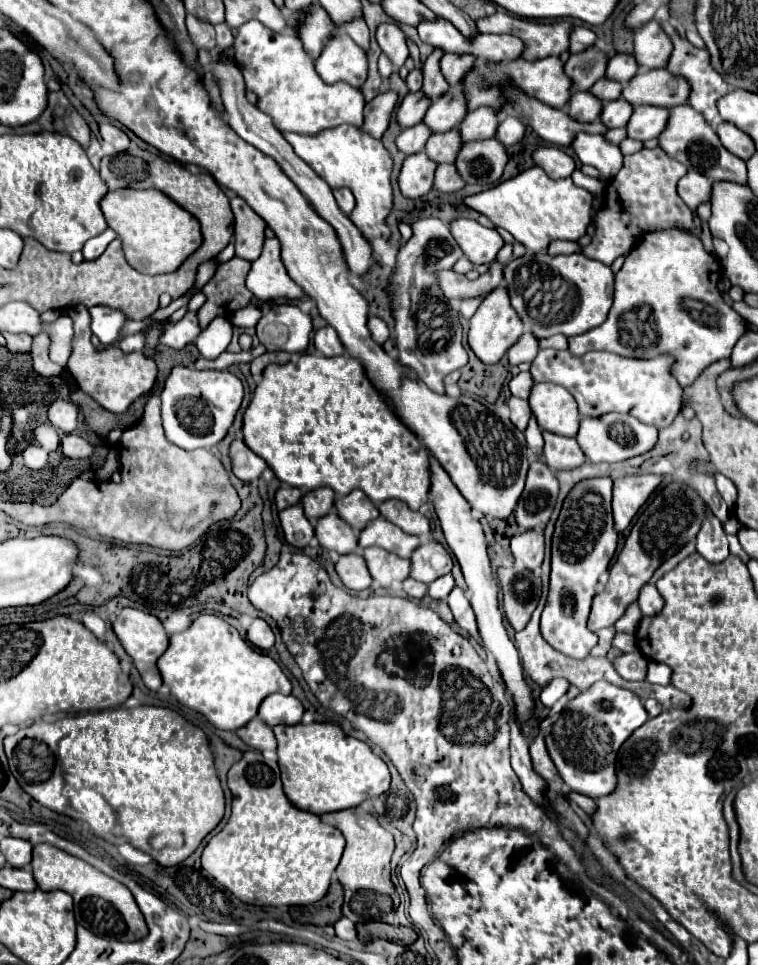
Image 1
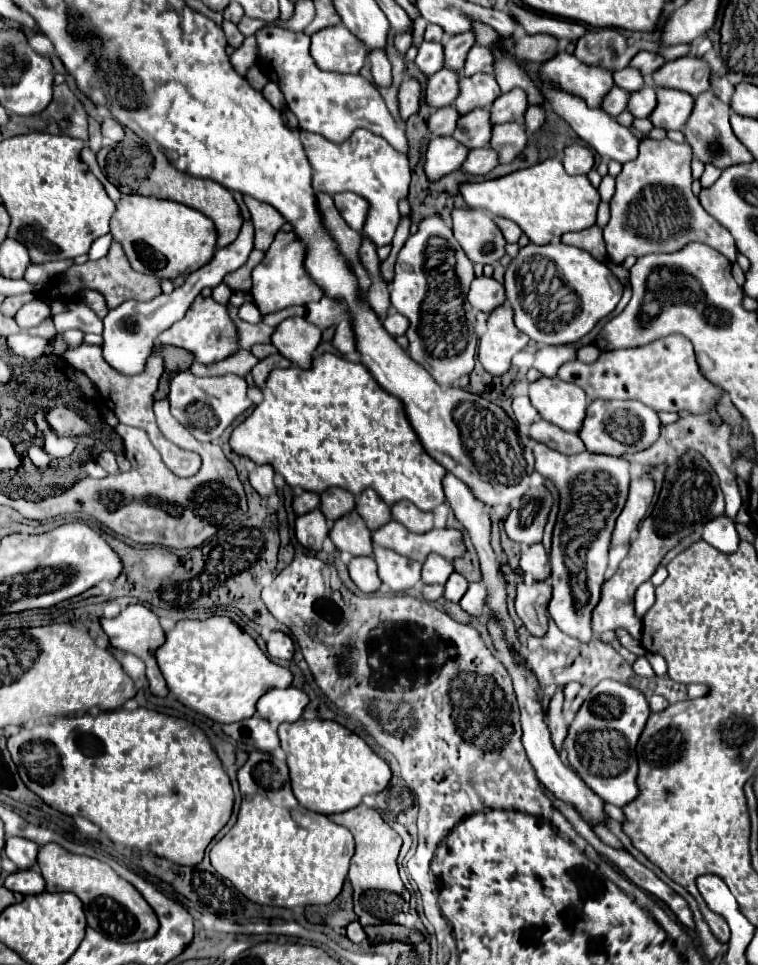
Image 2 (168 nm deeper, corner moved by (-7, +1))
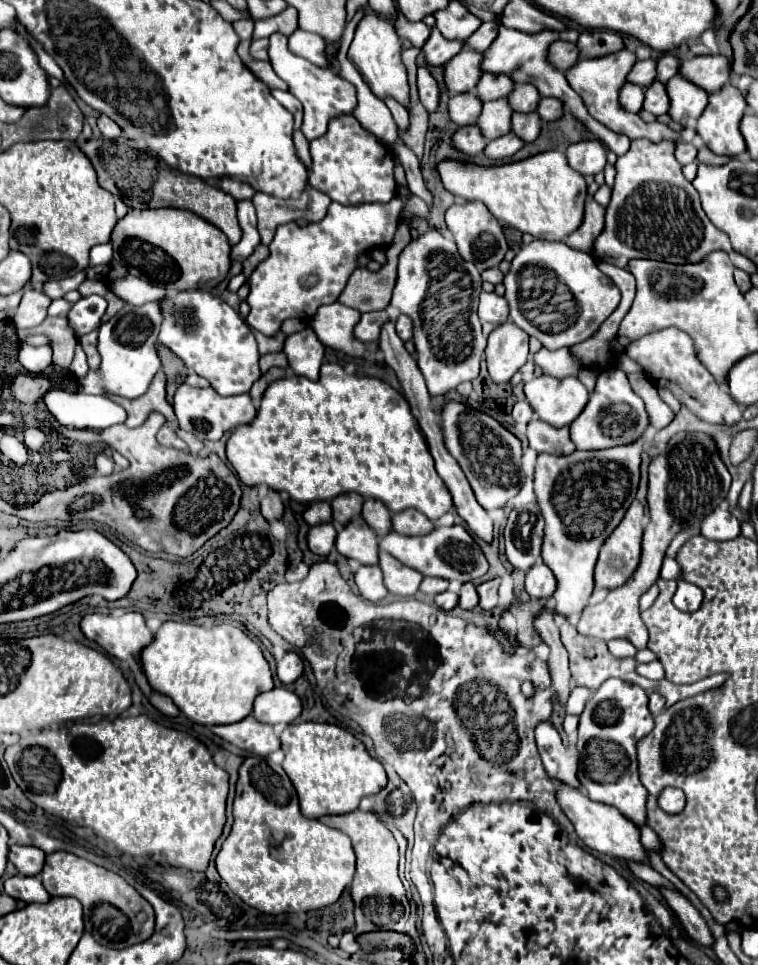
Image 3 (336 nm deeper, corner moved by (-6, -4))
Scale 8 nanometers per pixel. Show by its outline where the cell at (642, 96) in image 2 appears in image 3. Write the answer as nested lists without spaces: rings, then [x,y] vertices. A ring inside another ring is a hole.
[[[652,83],[646,87],[646,99],[642,109],[650,111],[652,115],[664,115],[668,111],[668,97],[664,91],[664,83]]]

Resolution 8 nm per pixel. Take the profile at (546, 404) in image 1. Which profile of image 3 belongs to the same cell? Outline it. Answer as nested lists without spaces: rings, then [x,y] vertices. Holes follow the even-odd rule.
[[[540,375],[528,383],[524,383],[524,393],[528,403],[532,405],[532,409],[536,411],[536,415],[554,425],[554,427],[566,427],[570,425],[586,407],[588,403],[588,391],[586,387],[578,381],[578,377],[566,377],[566,379],[554,379],[548,375]]]

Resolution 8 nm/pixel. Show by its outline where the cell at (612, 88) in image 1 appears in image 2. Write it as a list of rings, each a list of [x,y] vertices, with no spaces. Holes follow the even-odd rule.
[[[627,66],[623,70],[617,70],[617,72],[613,72],[613,78],[615,78],[615,84],[627,92],[635,92],[635,90],[643,88],[643,76],[639,74],[637,68]]]

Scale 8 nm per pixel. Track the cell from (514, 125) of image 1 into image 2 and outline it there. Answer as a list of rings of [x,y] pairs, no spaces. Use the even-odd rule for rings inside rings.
[[[531,104],[527,108],[527,114],[525,114],[525,126],[527,126],[527,130],[535,132],[535,130],[539,130],[543,126],[543,122],[545,122],[545,106]]]

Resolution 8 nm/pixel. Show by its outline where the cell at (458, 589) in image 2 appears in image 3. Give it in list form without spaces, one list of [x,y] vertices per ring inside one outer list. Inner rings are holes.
[[[464,583],[460,587],[460,599],[458,599],[458,607],[462,609],[474,609],[476,603],[478,603],[478,593],[476,593],[476,587],[472,583]]]

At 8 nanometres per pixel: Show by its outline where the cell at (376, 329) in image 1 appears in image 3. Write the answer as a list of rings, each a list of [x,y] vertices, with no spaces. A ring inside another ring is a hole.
[[[400,315],[396,319],[396,333],[402,341],[408,341],[412,339],[412,321],[406,317],[406,315]]]

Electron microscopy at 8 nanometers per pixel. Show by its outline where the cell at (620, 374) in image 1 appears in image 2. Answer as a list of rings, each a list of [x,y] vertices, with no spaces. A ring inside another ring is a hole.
[[[669,334],[645,346],[601,352],[601,358],[595,364],[583,364],[575,360],[563,364],[557,376],[581,386],[589,400],[639,398],[643,404],[651,406],[657,412],[687,410],[691,414],[707,414],[723,396],[723,390],[701,374],[693,354],[693,346],[683,334]]]

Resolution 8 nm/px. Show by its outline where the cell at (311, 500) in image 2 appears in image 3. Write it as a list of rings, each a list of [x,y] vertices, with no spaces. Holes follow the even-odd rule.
[[[316,501],[316,503],[310,503],[308,509],[302,513],[304,521],[308,525],[318,525],[318,523],[328,523],[332,521],[332,509],[328,503],[324,501]]]

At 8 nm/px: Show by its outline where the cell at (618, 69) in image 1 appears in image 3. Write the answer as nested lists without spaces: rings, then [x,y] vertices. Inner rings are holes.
[[[662,55],[662,57],[658,59],[658,79],[656,79],[656,81],[666,83],[670,77],[674,77],[674,75],[678,73],[678,65],[680,65],[680,61],[678,61],[676,57],[672,57],[672,55]]]

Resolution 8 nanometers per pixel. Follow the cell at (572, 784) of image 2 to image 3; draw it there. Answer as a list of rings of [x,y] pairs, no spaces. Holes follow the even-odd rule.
[[[556,783],[556,799],[564,815],[572,821],[576,835],[586,843],[586,847],[598,853],[608,853],[616,859],[646,861],[646,851],[640,845],[638,827],[630,823],[630,819],[620,815],[616,807],[606,807],[606,803],[594,803],[584,791],[574,791],[574,787],[566,787],[566,783]]]

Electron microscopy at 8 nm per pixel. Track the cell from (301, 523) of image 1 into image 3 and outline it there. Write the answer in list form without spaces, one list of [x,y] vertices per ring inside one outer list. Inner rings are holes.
[[[320,523],[308,529],[308,547],[312,553],[316,555],[328,555],[330,549],[334,547],[336,541],[336,529],[332,527],[332,523]]]

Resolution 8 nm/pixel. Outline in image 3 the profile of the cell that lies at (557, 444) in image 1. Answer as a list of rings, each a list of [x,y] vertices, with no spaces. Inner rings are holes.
[[[534,419],[528,423],[526,437],[530,441],[530,447],[536,453],[554,453],[554,455],[570,455],[576,445],[570,439],[568,427],[552,427],[540,419]]]

